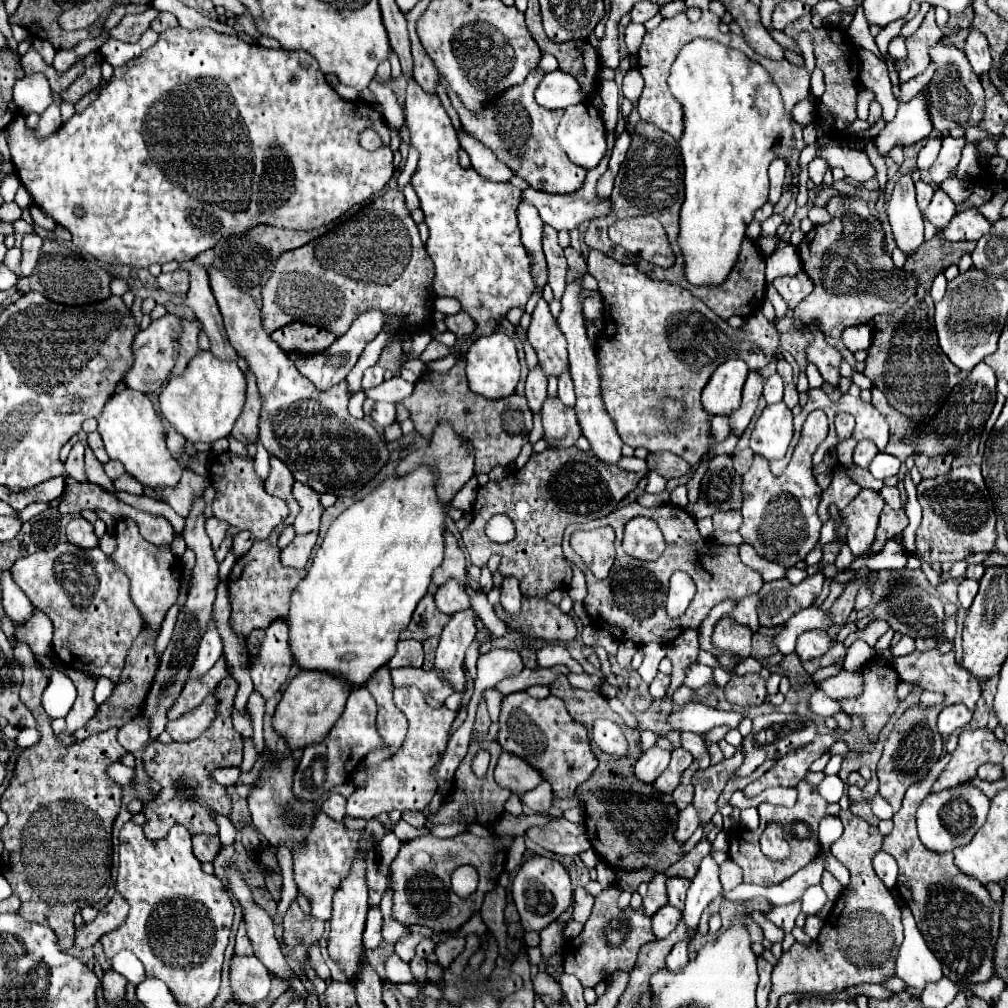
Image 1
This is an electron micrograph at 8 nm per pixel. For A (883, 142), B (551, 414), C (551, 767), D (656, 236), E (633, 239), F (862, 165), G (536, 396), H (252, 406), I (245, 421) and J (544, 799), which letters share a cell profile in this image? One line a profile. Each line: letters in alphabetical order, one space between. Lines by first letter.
A
B
C
D E
F
G
H I
J

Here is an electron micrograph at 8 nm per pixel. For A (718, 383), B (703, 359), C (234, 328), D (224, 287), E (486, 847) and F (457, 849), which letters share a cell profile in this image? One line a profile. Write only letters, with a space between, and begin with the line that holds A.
A
B
C D
E F

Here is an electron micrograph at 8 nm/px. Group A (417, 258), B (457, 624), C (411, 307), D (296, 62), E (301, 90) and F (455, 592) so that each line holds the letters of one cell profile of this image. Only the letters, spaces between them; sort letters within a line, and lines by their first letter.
A C
B
D E
F

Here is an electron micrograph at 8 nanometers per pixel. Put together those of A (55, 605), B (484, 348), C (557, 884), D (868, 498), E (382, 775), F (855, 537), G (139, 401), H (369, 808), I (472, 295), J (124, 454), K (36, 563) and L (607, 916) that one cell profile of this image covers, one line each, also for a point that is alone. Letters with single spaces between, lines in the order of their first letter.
A K
B
C
D F
E H
G J
I
L

